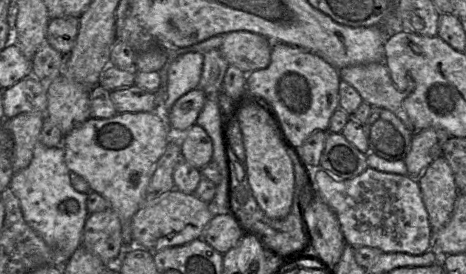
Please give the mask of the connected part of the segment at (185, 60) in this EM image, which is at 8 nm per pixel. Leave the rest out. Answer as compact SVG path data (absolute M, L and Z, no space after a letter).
M187 52L175 59L169 65L167 83L164 93L164 102L157 105L156 111L161 115L168 128L169 141L180 141L181 135L171 128L169 112L174 103L190 90L199 85L204 61L204 53Z

